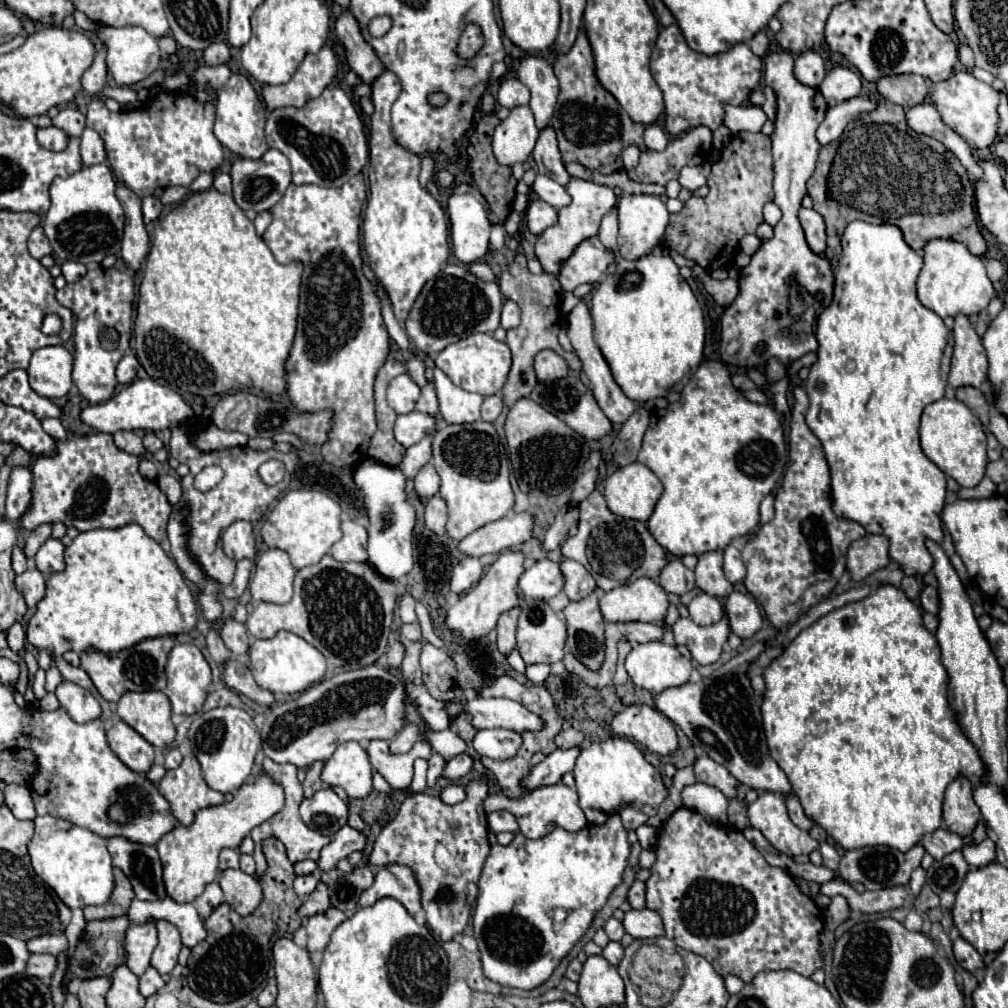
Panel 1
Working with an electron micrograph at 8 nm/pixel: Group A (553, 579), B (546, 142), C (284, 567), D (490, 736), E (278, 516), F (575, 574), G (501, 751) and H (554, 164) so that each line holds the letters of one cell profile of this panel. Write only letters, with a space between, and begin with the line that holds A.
A
B H
C
D G
E
F

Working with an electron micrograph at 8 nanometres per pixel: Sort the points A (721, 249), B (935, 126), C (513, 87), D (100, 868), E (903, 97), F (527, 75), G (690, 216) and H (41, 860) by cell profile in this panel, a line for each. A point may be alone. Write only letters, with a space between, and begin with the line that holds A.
A G
B
C
D H
E
F

